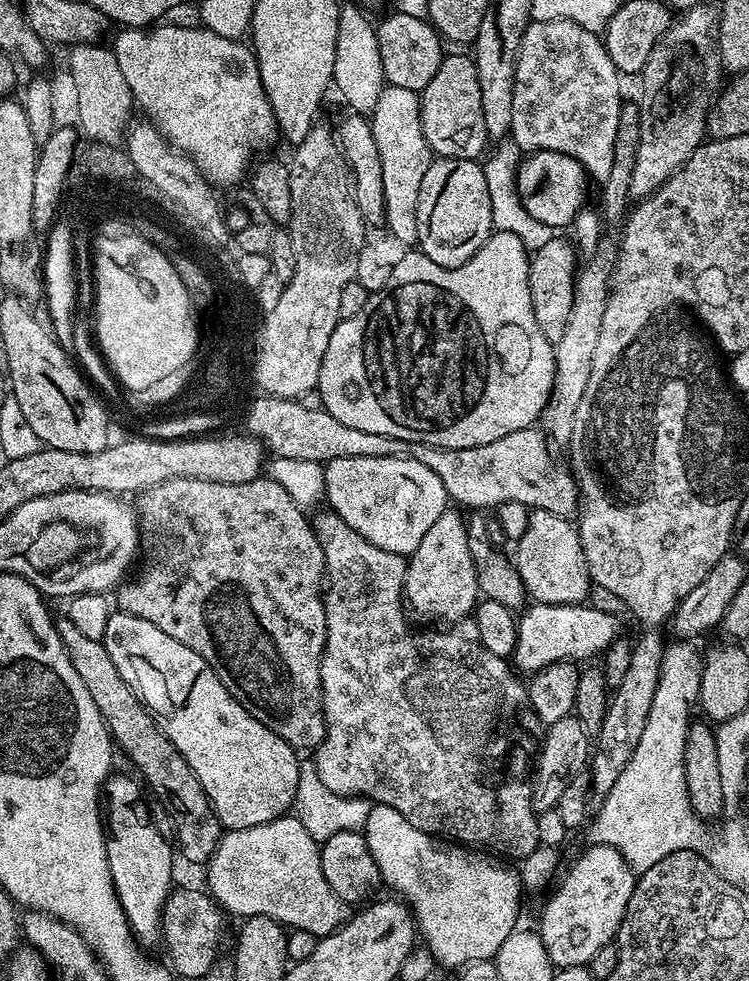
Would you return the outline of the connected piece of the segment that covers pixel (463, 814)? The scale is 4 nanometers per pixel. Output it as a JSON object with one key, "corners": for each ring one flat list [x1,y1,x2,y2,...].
{"corners":[[323,510,317,516,311,517,312,529,316,531,318,542,322,546,322,554,324,555,324,574,326,577,326,587,324,590,324,609,326,610,326,642,324,643,324,653,322,654,322,662,320,663,320,685,322,686,322,698,324,699,324,741,314,750,314,766,318,770,318,778,322,778,322,782,326,782,326,786,330,790,334,790,336,794,343,796,362,796,365,800,372,804,385,804,386,806,394,806,394,810,398,810,398,814,402,814,402,818,406,818,406,822,410,822,410,826,418,826,418,830,428,832,432,836,447,838,452,842,459,842,465,846,471,846,477,850,487,850,489,853,495,854,500,858,508,858,504,856,513,856,516,862,523,861,532,851,541,847,540,828,536,825,538,814,532,809,532,775,534,772,534,757,538,752,538,732,536,736,535,728,538,728,538,721,534,710,528,701,528,690,525,681,518,675,517,669,505,657,498,654,490,654,490,650,486,650,486,646,482,646,482,642,478,638,478,626,475,619,465,618,455,621,445,632,411,632,408,629,408,620,404,617,406,613,406,601,404,599,404,579,408,573,408,562,405,557,394,554,390,550,382,550,382,546,374,546,366,538,362,538,362,534,358,534,352,529,346,521,340,517,337,512,331,510]]}

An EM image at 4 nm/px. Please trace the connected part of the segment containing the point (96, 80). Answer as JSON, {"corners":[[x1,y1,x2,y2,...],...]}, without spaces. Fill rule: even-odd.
{"corners":[[78,44,71,49,66,71,74,78,79,103,78,128,89,136,89,141,99,144,123,145,126,133,133,123,134,101,126,77,118,66,118,58,111,47,99,44]]}

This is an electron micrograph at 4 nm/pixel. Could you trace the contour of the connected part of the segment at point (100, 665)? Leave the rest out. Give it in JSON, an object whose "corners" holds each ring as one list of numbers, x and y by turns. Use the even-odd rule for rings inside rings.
{"corners":[[66,614,56,620,56,629,74,671,78,678,82,678,90,698,94,698,94,706,98,706,115,747,128,755,129,762,141,772,139,775,147,791,164,803,172,816,174,844,179,855,181,852,192,864,207,865,219,846,222,825,208,801,206,790,202,790,202,782,198,782,186,758,178,754,152,713,144,707,144,701,136,695,135,688,122,678,122,674,118,674,118,666,114,666,114,658,110,658,104,641,86,638,86,634,82,634]]}

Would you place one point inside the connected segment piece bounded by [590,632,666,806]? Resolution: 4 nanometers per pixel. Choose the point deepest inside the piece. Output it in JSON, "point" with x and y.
{"point":[629,705]}

